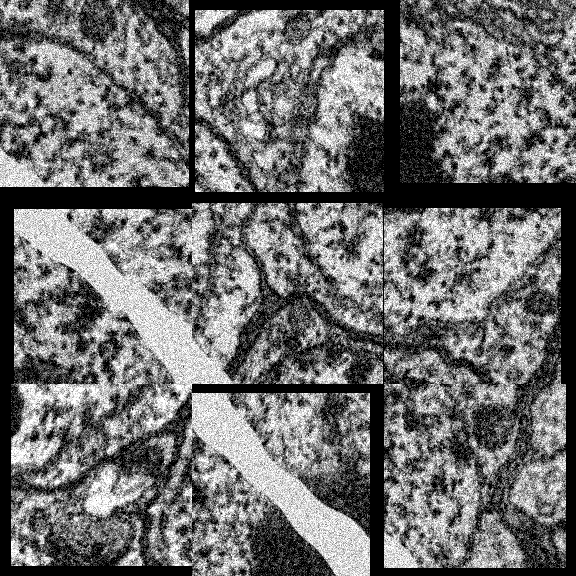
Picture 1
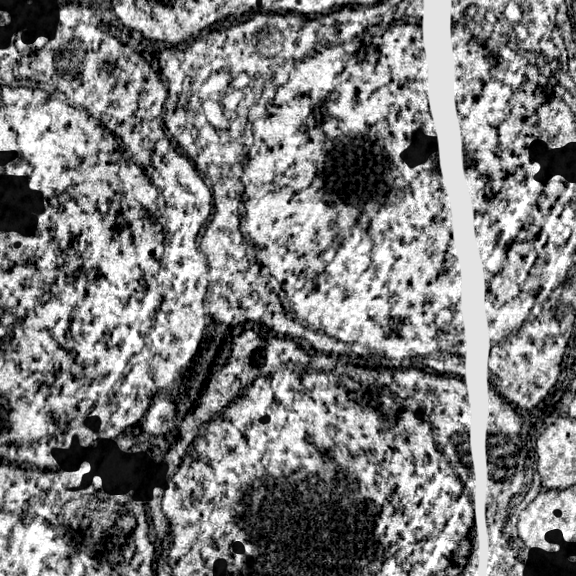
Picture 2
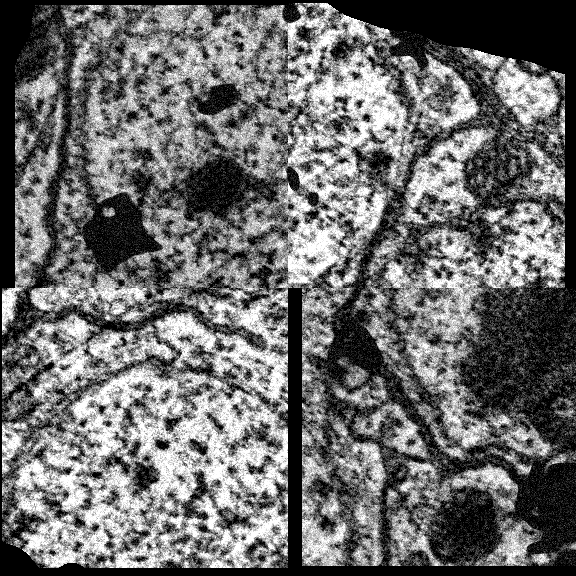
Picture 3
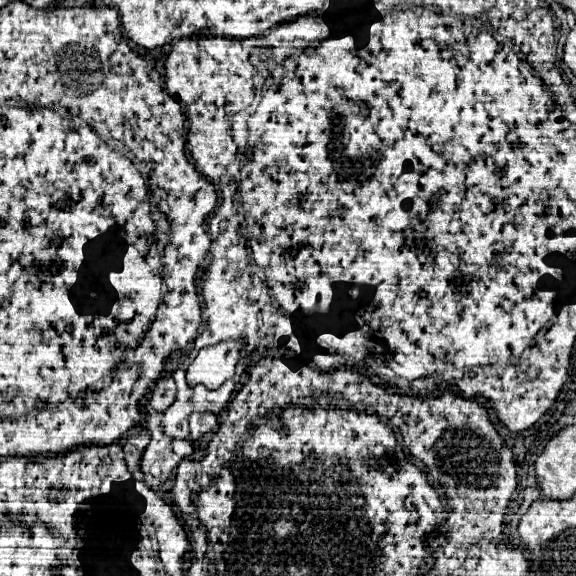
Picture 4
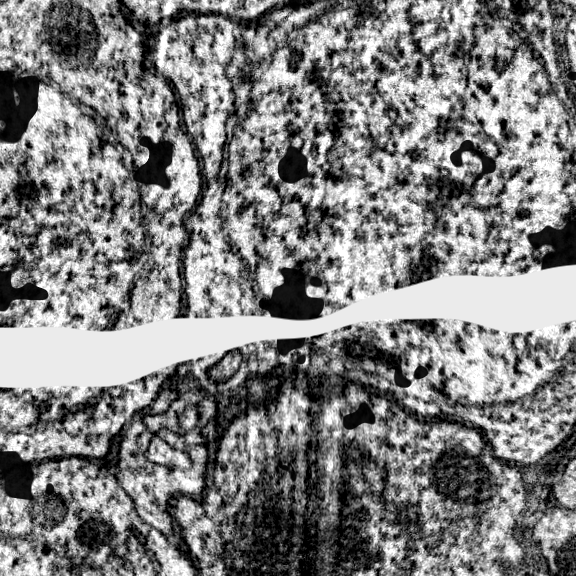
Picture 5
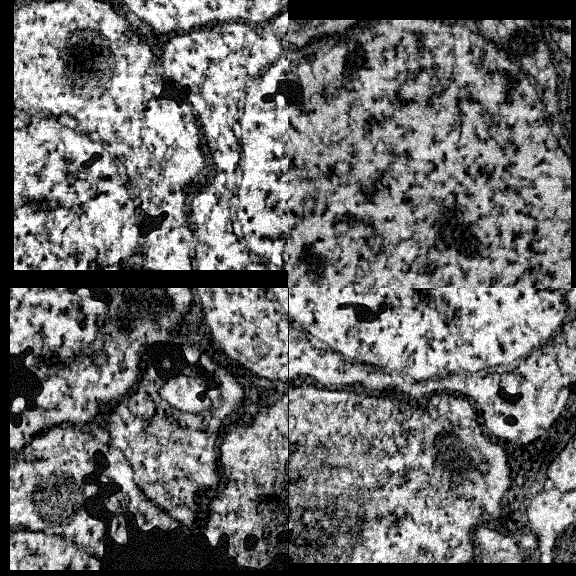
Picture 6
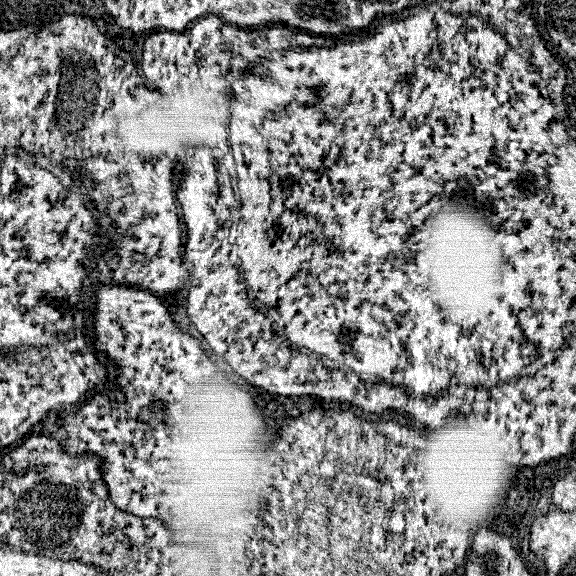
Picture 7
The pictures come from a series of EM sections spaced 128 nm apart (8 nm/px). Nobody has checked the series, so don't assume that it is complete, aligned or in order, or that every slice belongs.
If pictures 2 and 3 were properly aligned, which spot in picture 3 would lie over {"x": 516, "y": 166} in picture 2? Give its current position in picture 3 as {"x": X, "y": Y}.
{"x": 261, "y": 48}

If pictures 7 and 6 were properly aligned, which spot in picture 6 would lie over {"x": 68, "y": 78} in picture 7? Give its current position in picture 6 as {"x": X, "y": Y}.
{"x": 74, "y": 63}

